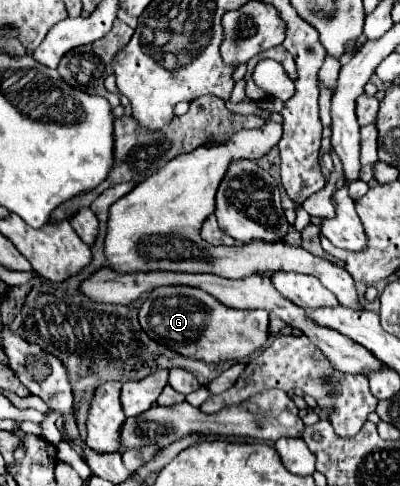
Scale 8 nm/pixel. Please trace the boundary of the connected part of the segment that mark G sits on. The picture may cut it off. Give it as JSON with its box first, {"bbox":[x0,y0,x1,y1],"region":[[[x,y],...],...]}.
{"bbox":[138,286,268,364],"region":[[[164,286],[150,292],[140,306],[138,322],[158,344],[206,364],[242,360],[260,350],[268,340],[266,310],[234,310],[220,304],[214,296],[190,286]]]}

